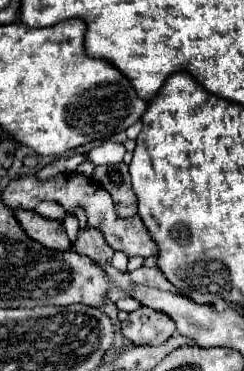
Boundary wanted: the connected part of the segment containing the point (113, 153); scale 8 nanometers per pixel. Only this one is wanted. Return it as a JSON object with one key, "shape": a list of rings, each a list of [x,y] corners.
{"shape":[[[104,142],[102,146],[98,148],[92,148],[90,152],[86,152],[86,160],[92,162],[92,164],[118,164],[122,162],[126,154],[126,148],[124,144],[118,144],[118,142]]]}

